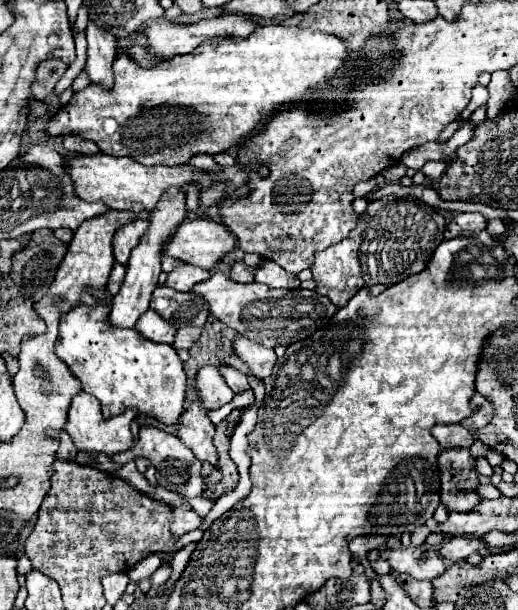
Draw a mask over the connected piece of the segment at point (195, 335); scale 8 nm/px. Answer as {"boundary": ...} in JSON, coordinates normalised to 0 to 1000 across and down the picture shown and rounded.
{"boundary":[[[355,534],[355,538],[347,538],[344,548],[340,548],[340,557],[336,557],[336,570],[340,574],[347,574],[347,570],[363,574],[386,554],[386,544],[390,544],[390,538],[382,538],[382,534]]]}

